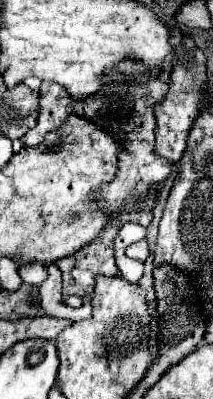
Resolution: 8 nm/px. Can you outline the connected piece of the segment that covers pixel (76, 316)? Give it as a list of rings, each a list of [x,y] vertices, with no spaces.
[[[55,263],[47,266],[48,277],[39,288],[40,307],[45,316],[51,318],[65,318],[65,320],[83,320],[92,315],[90,303],[84,304],[79,308],[67,306],[62,298],[62,274]]]

